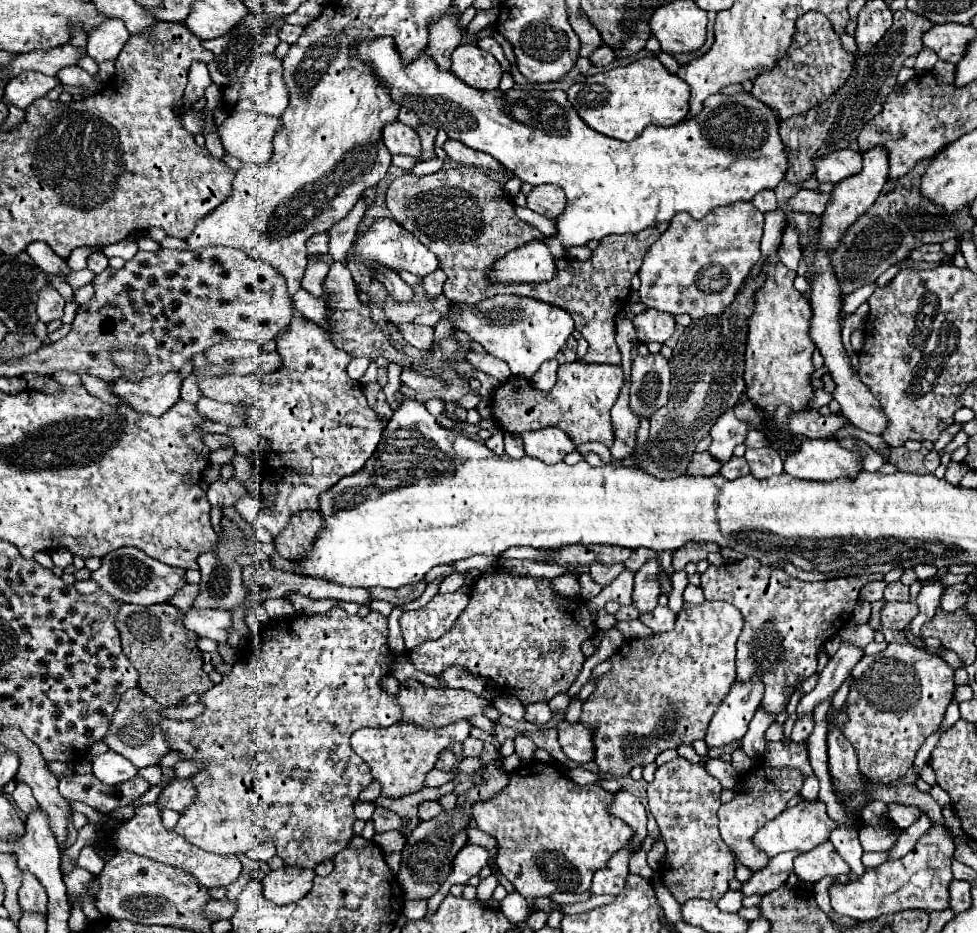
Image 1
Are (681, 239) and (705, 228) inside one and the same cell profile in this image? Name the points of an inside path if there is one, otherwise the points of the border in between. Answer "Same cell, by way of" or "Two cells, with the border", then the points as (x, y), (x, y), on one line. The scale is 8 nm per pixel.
Same cell, by way of (693, 231)

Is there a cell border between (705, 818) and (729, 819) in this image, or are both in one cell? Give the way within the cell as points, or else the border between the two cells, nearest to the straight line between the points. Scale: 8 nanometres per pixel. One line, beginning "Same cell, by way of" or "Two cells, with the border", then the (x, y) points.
Two cells, with the border (721, 804), (717, 812), (719, 832), (724, 843), (734, 854), (737, 862)

